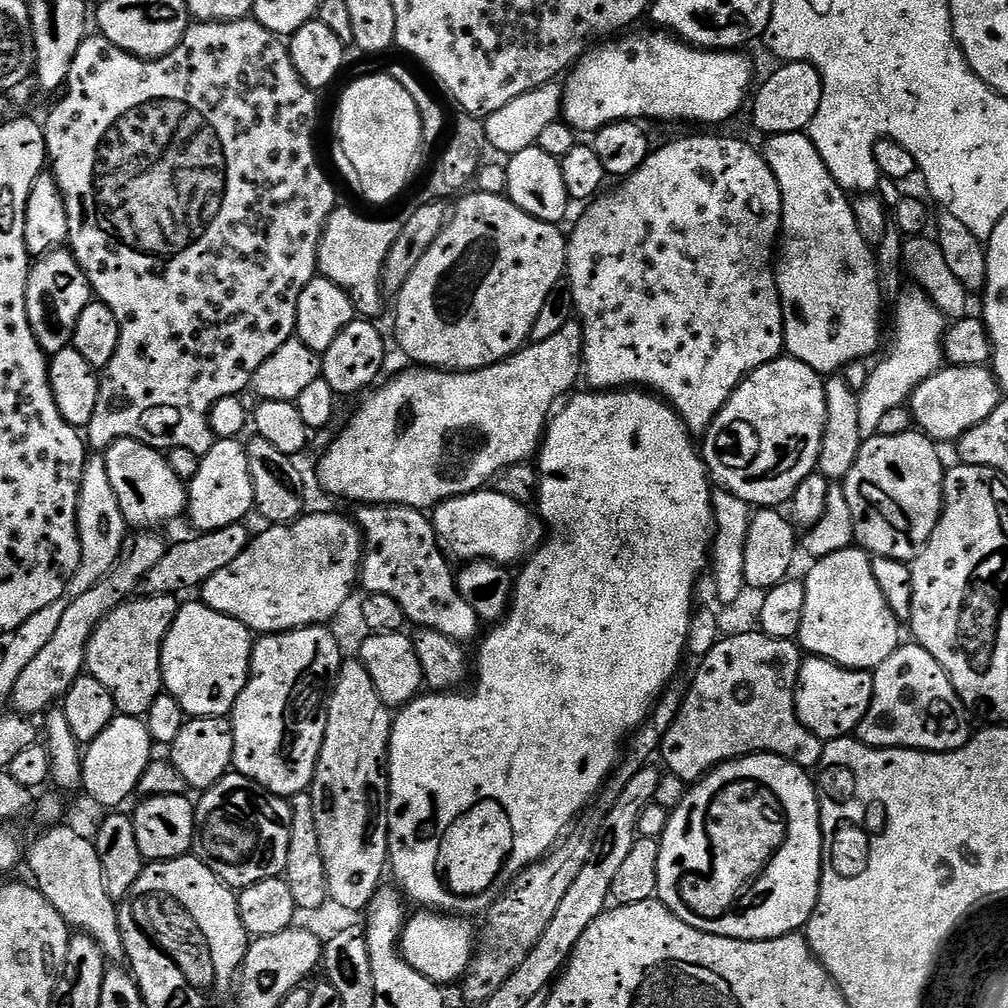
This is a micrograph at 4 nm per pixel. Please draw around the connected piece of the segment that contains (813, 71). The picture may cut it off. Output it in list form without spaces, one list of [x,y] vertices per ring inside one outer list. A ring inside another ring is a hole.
[[[789,60],[776,67],[780,68],[774,69],[765,78],[764,85],[760,89],[755,89],[750,100],[752,124],[758,131],[764,132],[765,137],[804,132],[810,121],[818,114],[818,106],[824,93],[824,83],[818,70],[805,60]]]

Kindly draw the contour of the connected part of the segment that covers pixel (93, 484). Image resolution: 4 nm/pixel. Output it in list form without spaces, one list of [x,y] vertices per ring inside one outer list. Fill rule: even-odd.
[[[89,459],[80,479],[80,498],[76,505],[76,526],[80,529],[80,567],[73,571],[66,592],[69,597],[81,596],[110,571],[124,549],[126,521],[118,506],[118,498],[110,486],[103,459]]]

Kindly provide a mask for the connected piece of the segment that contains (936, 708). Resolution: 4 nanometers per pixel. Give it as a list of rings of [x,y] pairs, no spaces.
[[[904,642],[901,643],[899,648],[894,650],[894,654],[890,654],[890,658],[886,658],[886,662],[882,662],[875,668],[872,678],[872,701],[862,718],[862,722],[856,727],[854,736],[855,739],[861,740],[863,744],[868,744],[871,748],[915,748],[917,752],[953,752],[958,750],[963,744],[968,743],[970,739],[968,724],[964,721],[964,712],[966,713],[965,705],[961,704],[960,695],[954,690],[946,670],[942,670],[939,662],[921,644]]]

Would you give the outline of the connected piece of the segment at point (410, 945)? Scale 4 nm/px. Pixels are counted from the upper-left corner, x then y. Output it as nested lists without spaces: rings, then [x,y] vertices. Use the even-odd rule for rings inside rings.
[[[416,910],[407,917],[404,930],[400,934],[398,951],[405,963],[418,974],[431,980],[437,986],[445,986],[453,980],[459,981],[468,971],[468,963],[474,955],[474,928],[467,919],[441,914],[435,910]]]

